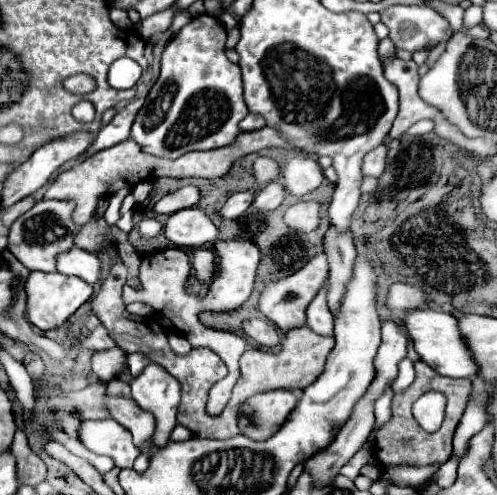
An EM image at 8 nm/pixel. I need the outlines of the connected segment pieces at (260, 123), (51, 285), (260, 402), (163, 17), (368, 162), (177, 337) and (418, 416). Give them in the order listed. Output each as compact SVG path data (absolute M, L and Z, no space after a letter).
M247 114L243 120L241 120L241 130L257 130L257 128L263 128L265 126L265 118L261 118L259 114Z
M31 272L25 282L25 292L27 292L27 320L39 330L51 330L61 326L81 304L89 300L89 296L93 294L93 286L89 286L85 280L77 276L65 276L59 272L53 274Z
M269 390L253 394L245 402L241 402L237 410L241 434L249 436L251 440L269 438L281 428L295 404L297 398L291 390Z
M169 6L167 10L155 12L153 16L149 16L149 18L143 20L143 24L141 24L141 28L139 28L139 34L141 34L145 40L147 40L149 36L153 36L153 34L163 34L163 32L169 28L169 24L171 24L171 20L175 18L177 12L179 12L177 6Z
M381 144L375 150L371 150L365 158L363 158L363 174L379 178L381 170L385 168L385 156L387 156L387 146Z
M171 332L169 334L169 346L171 346L171 350L173 352L177 352L177 354L187 354L191 348L189 348L189 342L185 340L185 336L181 336L181 334L177 334L177 332Z
M425 392L415 404L413 404L413 416L423 426L425 432L437 432L443 418L445 418L445 406L447 398L441 392Z

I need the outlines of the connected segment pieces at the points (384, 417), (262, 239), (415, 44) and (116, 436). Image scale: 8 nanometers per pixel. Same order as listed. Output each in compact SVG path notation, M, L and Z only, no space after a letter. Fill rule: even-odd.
M391 388L385 390L385 394L375 402L375 424L385 424L389 418L391 418L391 398L393 398L393 392Z
M325 180L321 184L319 190L313 190L309 192L308 196L311 196L308 201L299 202L319 202L319 220L321 224L317 230L313 230L311 234L295 234L285 222L283 222L283 214L285 210L295 204L297 200L305 200L305 198L293 198L289 196L277 210L273 212L261 212L261 210L255 210L251 208L251 212L247 212L245 216L241 216L239 220L227 220L223 216L217 216L213 218L213 222L217 224L219 228L219 238L225 240L225 238L249 238L251 242L255 242L261 250L261 264L259 264L259 270L257 270L257 278L255 278L255 288L259 288L259 292L263 290L263 286L271 280L277 280L277 278L285 278L289 274L293 274L297 268L305 266L311 258L315 258L319 252L323 252L323 236L325 232L329 230L329 218L327 218L327 206L331 202L331 194L335 190L335 184L331 184L329 180ZM295 240L295 250L291 248L291 242Z
M389 6L381 12L395 48L407 52L429 50L453 36L449 22L427 6Z
M81 422L79 438L91 452L113 458L115 466L119 468L131 468L133 460L141 454L141 450L133 444L129 430L117 422Z

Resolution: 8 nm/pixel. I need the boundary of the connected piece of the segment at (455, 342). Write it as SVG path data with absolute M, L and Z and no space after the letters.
M425 306L425 308L409 310L403 318L403 324L407 328L407 334L413 340L415 352L435 372L439 372L441 376L451 376L451 378L473 378L477 374L477 364L473 362L473 356L469 354L469 348L465 346L459 330L457 330L455 316L451 316L447 312L437 312L429 306Z

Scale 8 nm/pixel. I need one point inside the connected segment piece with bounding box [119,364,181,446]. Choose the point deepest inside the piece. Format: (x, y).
(154, 390)

